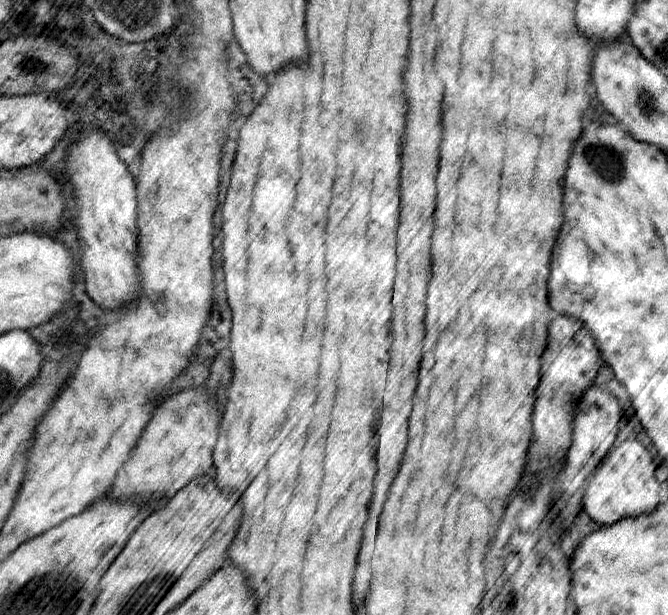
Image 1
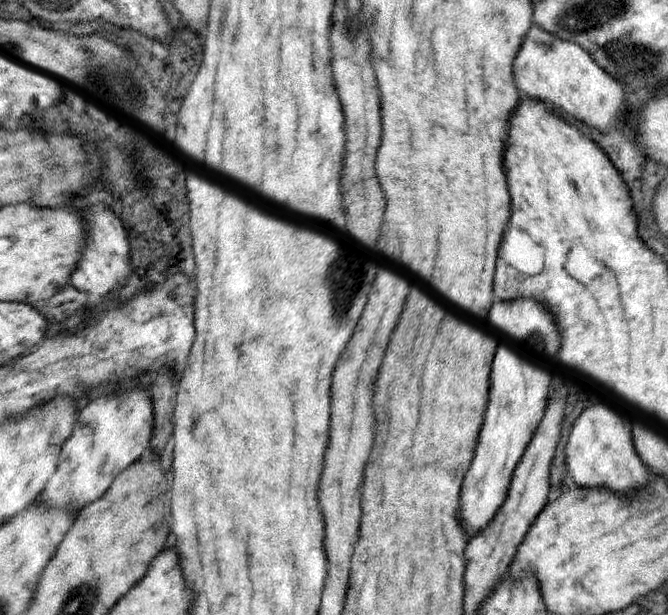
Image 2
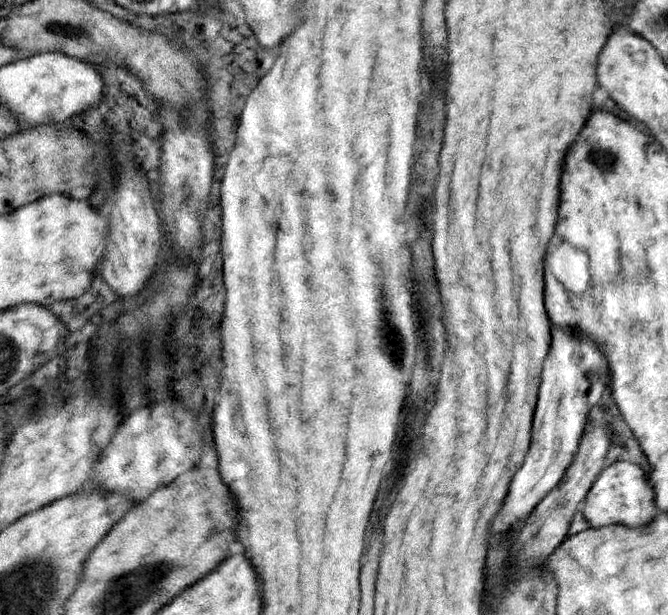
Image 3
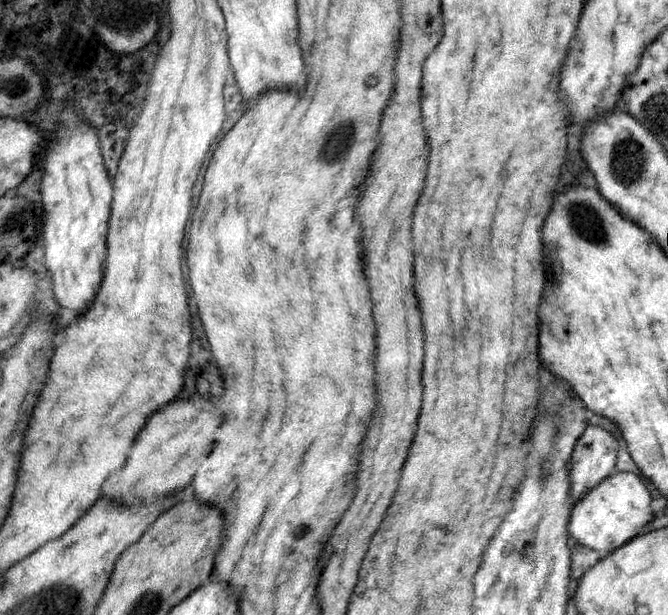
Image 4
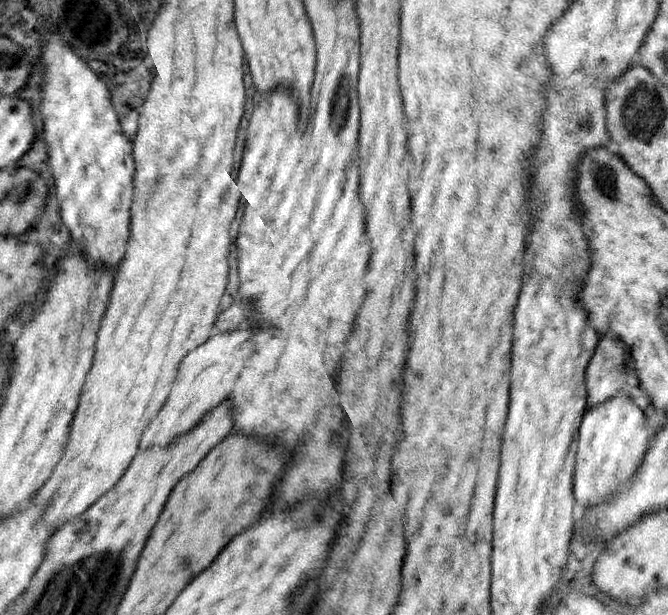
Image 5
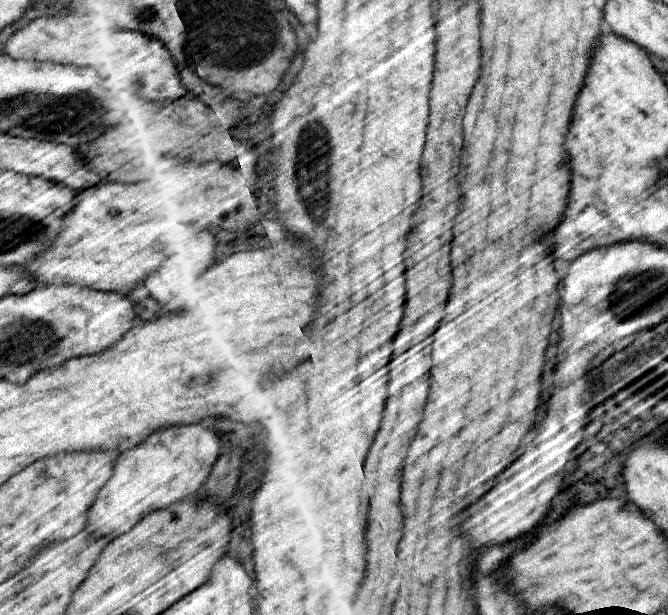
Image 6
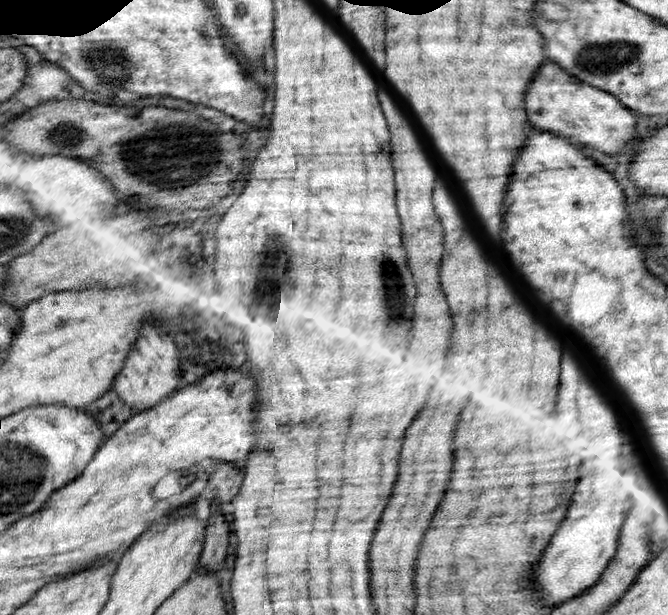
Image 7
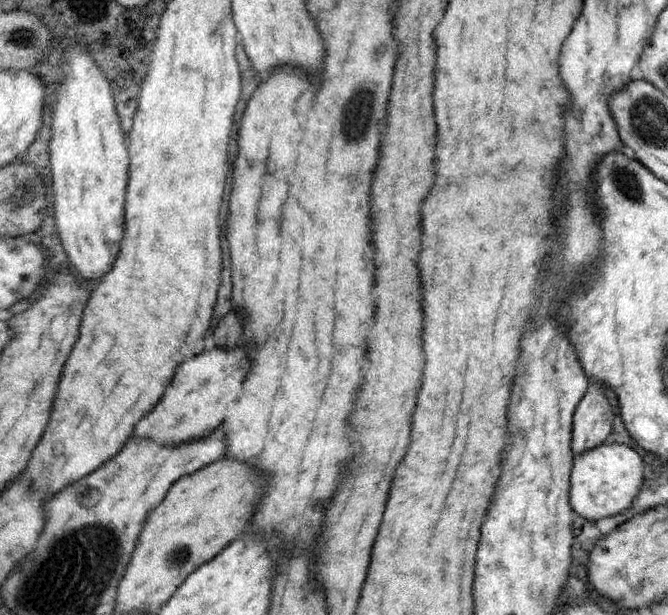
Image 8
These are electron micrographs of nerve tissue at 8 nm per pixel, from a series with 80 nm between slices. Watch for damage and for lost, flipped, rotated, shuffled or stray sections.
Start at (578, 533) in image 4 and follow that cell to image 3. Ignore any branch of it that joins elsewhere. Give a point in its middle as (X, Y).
(619, 499)

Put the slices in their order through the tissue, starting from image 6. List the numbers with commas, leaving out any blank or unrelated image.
6, 7, 2, 3, 1, 4, 8, 5

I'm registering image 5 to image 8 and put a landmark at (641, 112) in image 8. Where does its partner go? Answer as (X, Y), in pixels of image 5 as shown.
(635, 100)

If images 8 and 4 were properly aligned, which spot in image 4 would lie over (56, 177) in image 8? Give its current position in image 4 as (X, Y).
(43, 210)

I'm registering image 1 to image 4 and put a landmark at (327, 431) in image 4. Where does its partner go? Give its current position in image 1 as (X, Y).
(333, 398)

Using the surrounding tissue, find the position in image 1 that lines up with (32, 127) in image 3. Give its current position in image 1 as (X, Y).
(17, 163)

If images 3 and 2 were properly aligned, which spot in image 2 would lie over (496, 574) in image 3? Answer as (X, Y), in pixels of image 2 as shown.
(482, 546)

